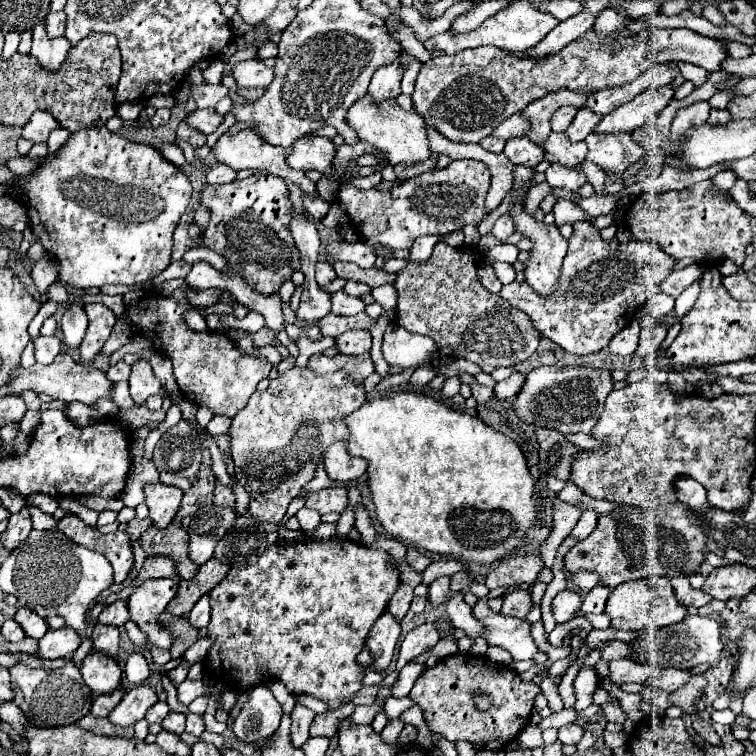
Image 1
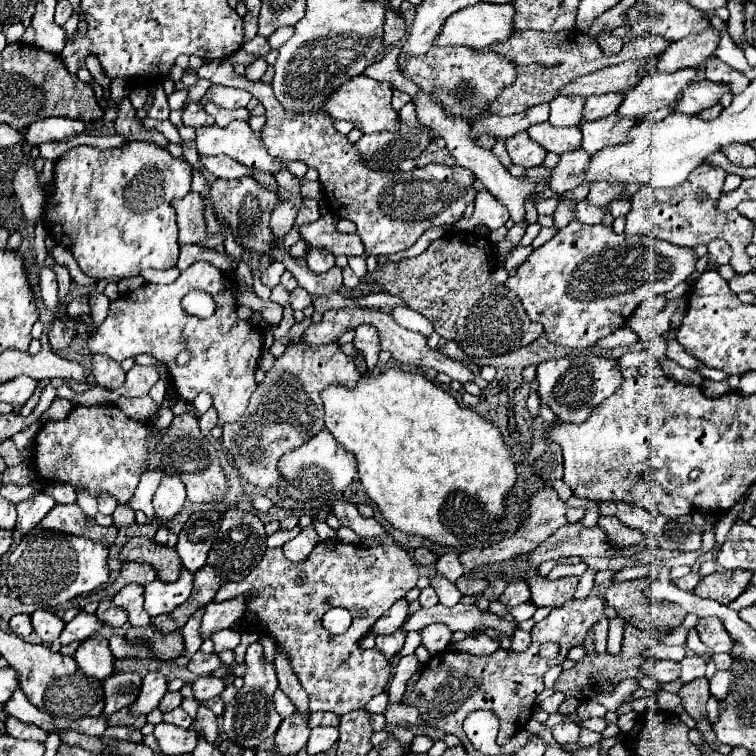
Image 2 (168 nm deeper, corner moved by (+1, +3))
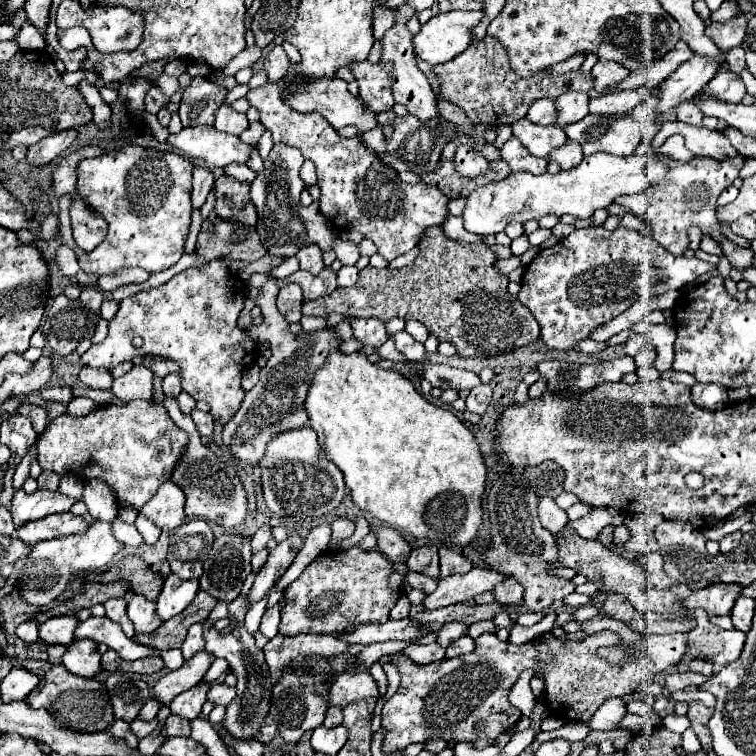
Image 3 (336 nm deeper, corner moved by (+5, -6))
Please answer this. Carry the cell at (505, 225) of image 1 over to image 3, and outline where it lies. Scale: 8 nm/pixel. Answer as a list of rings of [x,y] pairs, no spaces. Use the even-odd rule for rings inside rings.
[[[593,154],[581,160],[573,170],[559,174],[529,174],[517,172],[509,174],[501,182],[489,182],[473,190],[467,198],[463,210],[465,228],[473,234],[497,234],[513,220],[527,222],[531,218],[541,218],[545,214],[573,214],[577,218],[589,218],[595,210],[607,208],[617,196],[639,194],[651,184],[661,184],[667,178],[667,154],[649,154],[649,156],[615,156],[615,154]]]

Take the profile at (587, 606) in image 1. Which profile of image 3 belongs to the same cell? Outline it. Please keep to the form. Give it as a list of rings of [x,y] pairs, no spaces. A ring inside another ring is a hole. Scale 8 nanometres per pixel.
[[[481,634],[475,640],[475,652],[459,658],[443,658],[433,664],[413,664],[401,652],[391,656],[397,662],[401,684],[399,690],[383,704],[381,724],[387,730],[383,740],[383,752],[403,750],[413,742],[427,742],[433,738],[473,742],[473,748],[483,749],[495,744],[497,736],[507,728],[515,726],[521,712],[509,702],[509,692],[517,682],[519,674],[533,668],[537,676],[543,676],[547,664],[553,662],[551,650],[547,650],[547,640],[537,636],[521,646],[497,640],[495,634]],[[491,688],[491,690],[487,690]],[[487,720],[485,734],[475,738],[475,722]]]

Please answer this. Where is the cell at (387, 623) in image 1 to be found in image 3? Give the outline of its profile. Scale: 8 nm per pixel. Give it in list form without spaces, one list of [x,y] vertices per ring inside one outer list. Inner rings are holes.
[[[403,594],[401,598],[399,598],[399,602],[393,606],[393,610],[391,610],[391,620],[401,620],[401,618],[407,618],[409,616],[409,610],[411,610],[411,604],[409,604],[409,598]]]

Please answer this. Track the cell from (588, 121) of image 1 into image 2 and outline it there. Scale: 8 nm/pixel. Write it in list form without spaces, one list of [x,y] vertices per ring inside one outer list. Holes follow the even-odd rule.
[[[605,93],[605,95],[591,95],[587,97],[585,103],[585,111],[583,111],[583,119],[595,121],[595,119],[603,119],[611,113],[617,111],[617,107],[623,101],[623,93]]]

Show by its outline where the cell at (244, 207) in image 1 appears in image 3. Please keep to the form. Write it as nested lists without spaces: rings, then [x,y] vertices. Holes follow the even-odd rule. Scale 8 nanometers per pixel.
[[[219,176],[215,180],[215,212],[229,222],[243,222],[243,226],[257,224],[257,210],[249,198],[249,186],[237,182],[231,176]]]

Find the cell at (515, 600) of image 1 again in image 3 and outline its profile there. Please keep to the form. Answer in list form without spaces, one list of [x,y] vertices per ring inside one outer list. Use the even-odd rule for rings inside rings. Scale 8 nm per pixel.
[[[505,578],[499,586],[495,586],[493,596],[501,606],[519,606],[523,602],[523,586],[519,586],[515,578]]]

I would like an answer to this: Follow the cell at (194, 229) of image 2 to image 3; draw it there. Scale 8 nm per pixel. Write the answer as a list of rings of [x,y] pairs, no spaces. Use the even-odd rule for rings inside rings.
[[[197,166],[197,168],[193,170],[193,192],[191,192],[193,210],[199,210],[199,208],[205,204],[207,194],[209,194],[211,188],[213,188],[213,182],[215,182],[215,178],[213,178],[211,170],[201,168],[201,166]]]

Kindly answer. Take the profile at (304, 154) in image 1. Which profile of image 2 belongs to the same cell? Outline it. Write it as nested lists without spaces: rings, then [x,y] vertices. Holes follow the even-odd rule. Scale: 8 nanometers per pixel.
[[[229,59],[205,61],[197,71],[199,79],[209,79],[211,85],[247,89],[267,111],[267,123],[261,131],[267,151],[277,159],[303,161],[319,171],[319,181],[325,197],[341,219],[351,219],[357,225],[357,235],[365,243],[369,255],[391,255],[409,249],[429,227],[453,225],[463,217],[467,203],[475,199],[475,177],[469,169],[447,165],[425,165],[413,171],[375,171],[367,167],[361,153],[345,135],[333,127],[333,119],[321,113],[291,113],[275,99],[269,83],[249,81],[233,71]]]

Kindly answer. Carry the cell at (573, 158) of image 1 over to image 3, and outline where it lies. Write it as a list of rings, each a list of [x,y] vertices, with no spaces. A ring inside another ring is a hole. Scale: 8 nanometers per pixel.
[[[527,118],[515,122],[513,126],[513,136],[523,142],[523,146],[539,158],[549,158],[551,150],[563,146],[567,142],[565,132],[559,126],[539,126],[529,122]]]

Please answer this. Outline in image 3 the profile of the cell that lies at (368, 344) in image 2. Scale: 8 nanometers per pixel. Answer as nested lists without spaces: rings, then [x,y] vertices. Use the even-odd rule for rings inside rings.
[[[355,318],[351,322],[355,338],[363,344],[363,346],[373,346],[379,348],[387,342],[389,334],[385,330],[385,322],[377,320],[377,318]]]

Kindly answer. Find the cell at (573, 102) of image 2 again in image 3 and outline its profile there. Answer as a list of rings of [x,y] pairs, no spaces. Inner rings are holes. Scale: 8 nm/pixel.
[[[583,92],[561,94],[555,100],[555,108],[559,110],[555,124],[563,128],[567,124],[573,124],[573,122],[583,120],[589,114],[589,96],[583,94]]]

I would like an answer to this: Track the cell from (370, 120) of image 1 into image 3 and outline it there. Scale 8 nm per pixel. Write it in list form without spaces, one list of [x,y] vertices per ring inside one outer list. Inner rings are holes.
[[[309,78],[305,82],[301,82],[301,86],[291,86],[289,96],[285,98],[285,104],[291,106],[297,112],[317,112],[321,114],[335,130],[343,128],[343,126],[357,126],[359,132],[367,132],[379,126],[377,122],[377,112],[371,108],[365,108],[361,104],[359,98],[355,98],[349,90],[347,90],[347,82],[341,78]]]

